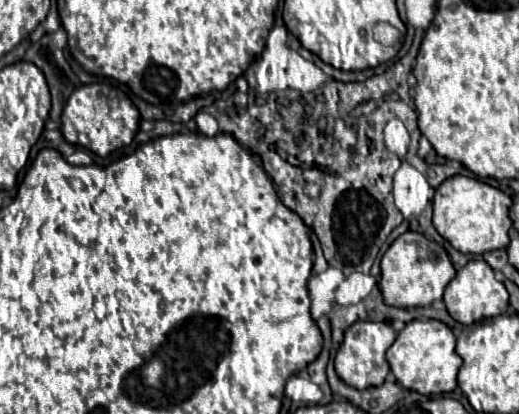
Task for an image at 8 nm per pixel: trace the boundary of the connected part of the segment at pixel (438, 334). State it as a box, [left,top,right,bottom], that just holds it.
[386,320,462,394]

